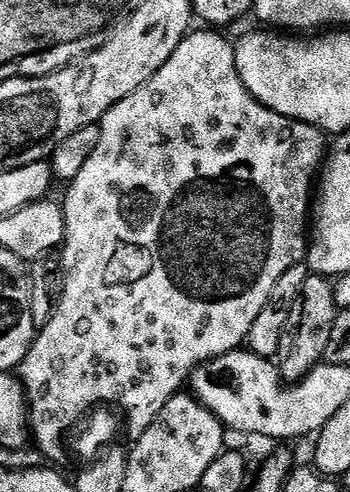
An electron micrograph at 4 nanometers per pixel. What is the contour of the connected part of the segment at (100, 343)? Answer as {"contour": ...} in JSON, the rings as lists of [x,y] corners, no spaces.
{"contour":[[[220,31],[196,32],[189,32],[188,36],[184,38],[184,41],[174,51],[174,55],[170,55],[168,62],[141,89],[134,91],[126,99],[119,101],[114,107],[110,107],[110,111],[106,111],[106,115],[98,122],[100,138],[98,139],[98,147],[94,147],[94,155],[90,155],[90,159],[86,159],[86,167],[82,167],[82,175],[78,175],[67,186],[68,194],[62,198],[64,218],[66,219],[66,235],[64,236],[64,244],[62,246],[62,254],[64,253],[64,261],[62,260],[64,293],[60,297],[52,317],[37,332],[36,340],[32,342],[30,351],[24,357],[23,363],[18,367],[20,384],[24,387],[24,396],[28,398],[30,433],[34,438],[35,448],[40,450],[45,462],[56,463],[52,461],[64,461],[67,459],[68,453],[70,455],[70,449],[67,444],[64,446],[64,440],[69,440],[70,434],[68,435],[68,432],[76,424],[79,426],[93,407],[115,407],[114,405],[117,405],[120,409],[128,409],[129,438],[141,437],[146,431],[146,427],[150,427],[150,423],[154,423],[154,419],[158,419],[158,411],[162,411],[162,407],[166,407],[166,403],[170,403],[172,396],[181,392],[189,384],[192,372],[196,368],[200,365],[205,365],[207,361],[214,360],[215,357],[237,352],[247,342],[250,327],[254,327],[254,319],[258,319],[258,314],[262,312],[262,307],[266,307],[266,303],[270,299],[270,291],[274,291],[274,283],[278,283],[278,279],[282,279],[282,275],[289,267],[299,265],[307,258],[310,240],[310,202],[314,197],[314,182],[321,172],[322,162],[326,157],[326,145],[324,149],[326,134],[323,129],[317,129],[315,125],[308,125],[305,121],[291,121],[286,115],[278,115],[278,111],[270,111],[270,107],[266,107],[258,99],[254,99],[254,95],[250,95],[246,83],[242,83],[242,79],[236,70],[235,44],[231,40],[228,42],[220,34],[223,32]]]}

